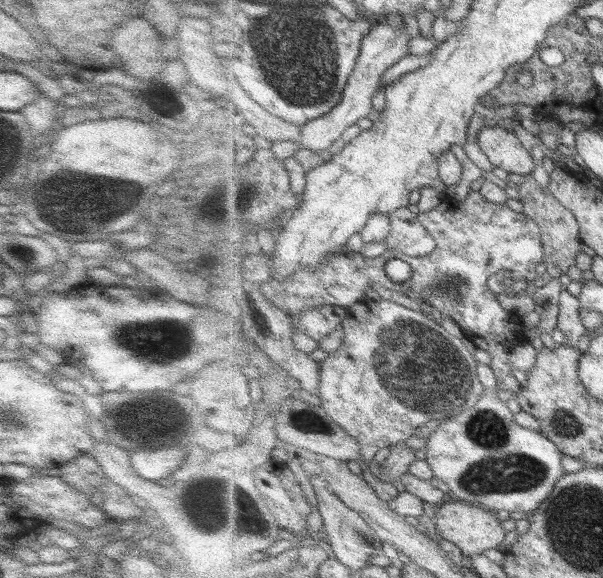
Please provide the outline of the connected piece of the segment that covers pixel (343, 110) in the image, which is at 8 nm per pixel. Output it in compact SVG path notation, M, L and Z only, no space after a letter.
M385 20L377 21L371 34L365 37L360 61L352 73L352 78L349 80L341 103L327 115L314 119L313 122L307 123L305 127L302 127L302 135L297 142L300 144L300 148L329 156L331 147L339 139L342 139L349 127L353 127L361 119L369 117L374 107L373 99L377 97L378 93L386 85L382 81L383 73L387 73L389 67L393 67L403 57L407 57L407 54L409 54L409 39L411 37L406 24L391 26Z

